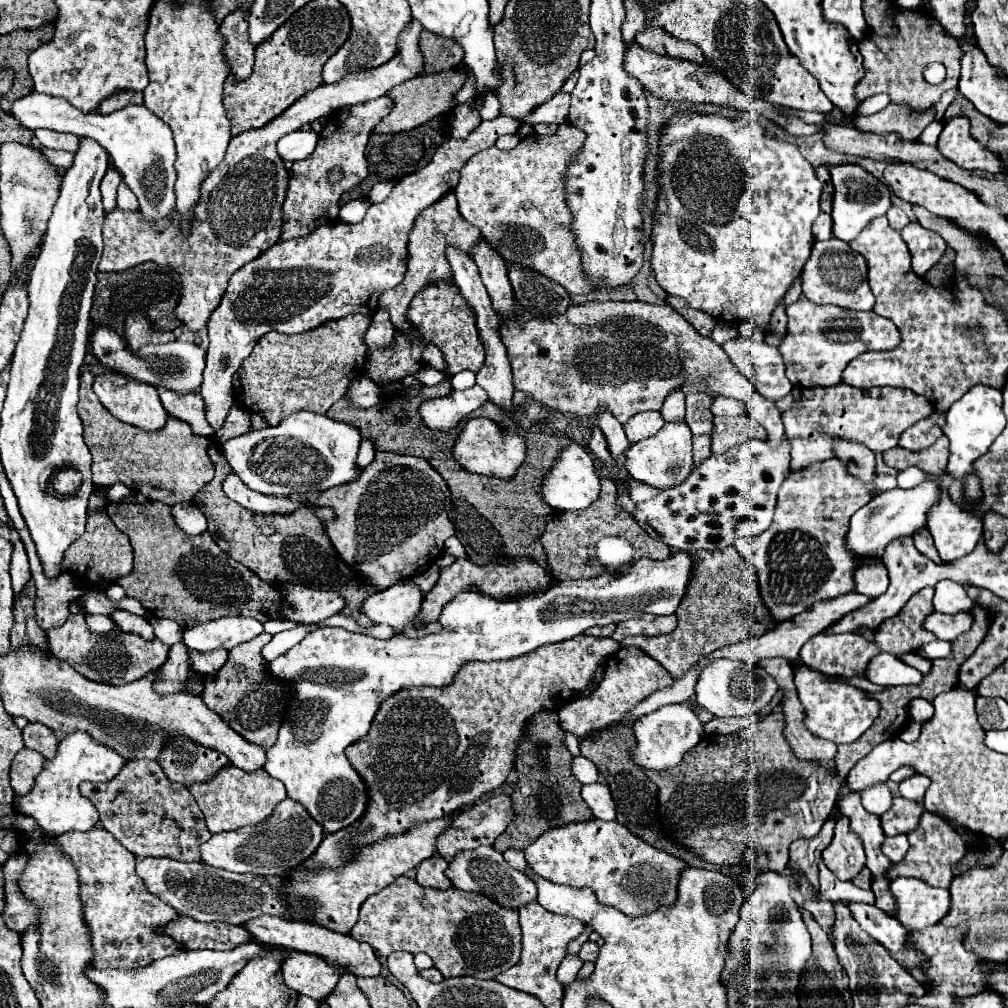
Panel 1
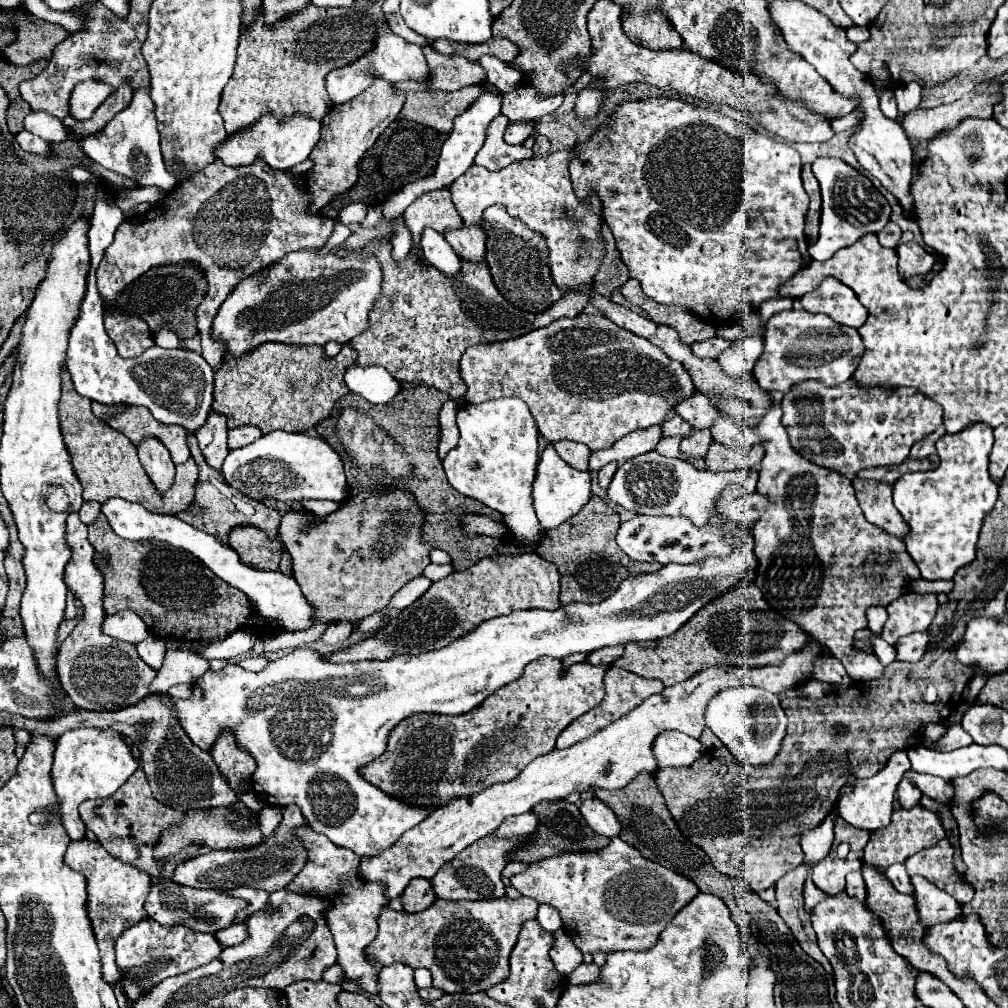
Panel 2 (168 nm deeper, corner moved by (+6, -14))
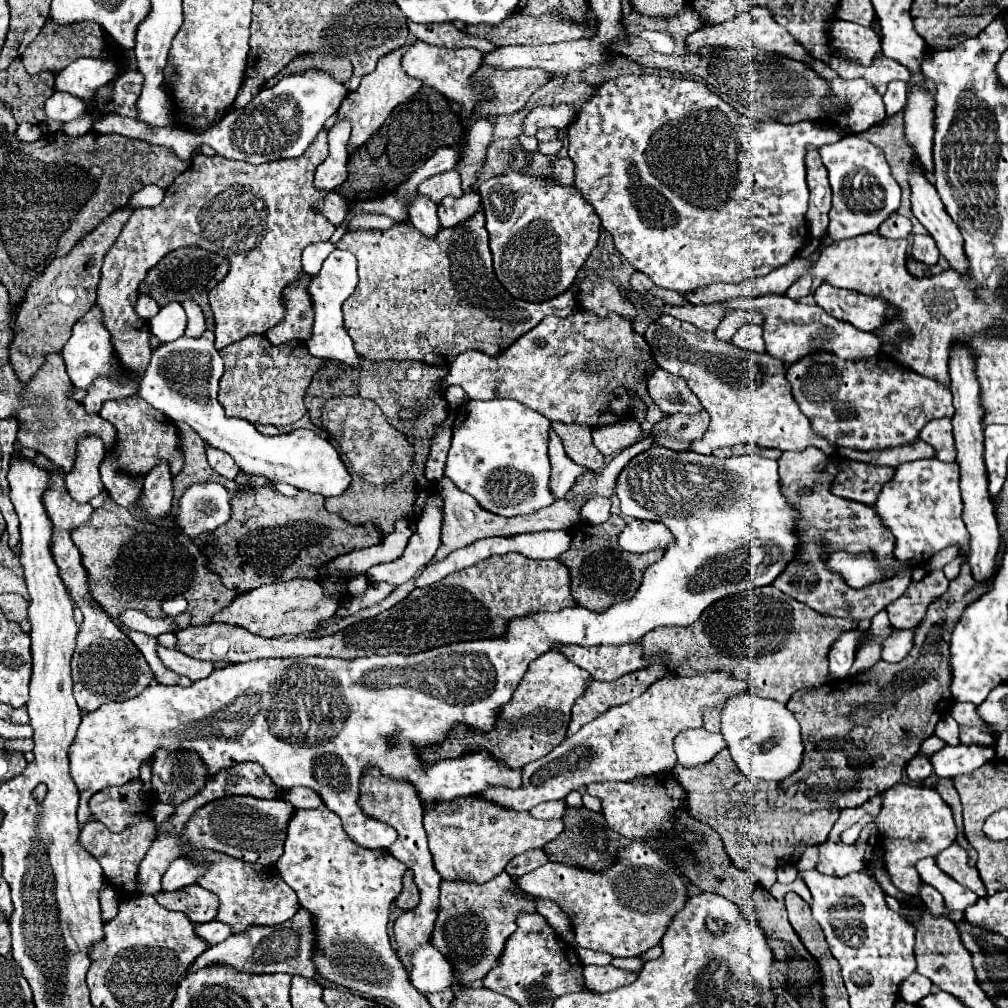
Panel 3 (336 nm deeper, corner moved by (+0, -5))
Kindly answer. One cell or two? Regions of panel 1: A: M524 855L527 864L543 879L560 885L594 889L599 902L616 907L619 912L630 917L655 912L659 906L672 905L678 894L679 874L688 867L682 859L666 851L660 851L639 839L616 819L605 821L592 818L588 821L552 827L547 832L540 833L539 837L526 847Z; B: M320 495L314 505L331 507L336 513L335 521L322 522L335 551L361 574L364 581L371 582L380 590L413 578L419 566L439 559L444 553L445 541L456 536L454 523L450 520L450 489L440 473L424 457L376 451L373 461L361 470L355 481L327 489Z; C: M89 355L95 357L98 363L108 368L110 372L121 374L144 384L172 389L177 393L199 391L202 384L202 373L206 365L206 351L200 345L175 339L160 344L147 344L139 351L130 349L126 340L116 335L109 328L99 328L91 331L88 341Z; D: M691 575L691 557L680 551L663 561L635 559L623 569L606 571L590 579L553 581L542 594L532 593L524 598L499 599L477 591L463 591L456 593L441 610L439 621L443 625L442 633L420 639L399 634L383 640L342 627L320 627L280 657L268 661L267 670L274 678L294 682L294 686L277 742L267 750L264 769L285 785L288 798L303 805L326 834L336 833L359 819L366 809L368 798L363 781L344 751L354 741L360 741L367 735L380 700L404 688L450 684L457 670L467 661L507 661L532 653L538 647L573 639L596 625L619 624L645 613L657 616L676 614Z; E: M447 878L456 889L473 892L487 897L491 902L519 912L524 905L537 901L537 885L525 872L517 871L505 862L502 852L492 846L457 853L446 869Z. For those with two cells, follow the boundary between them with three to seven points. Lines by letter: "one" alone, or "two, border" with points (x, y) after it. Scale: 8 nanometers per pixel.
A: one
B: one
C: one
D: one
E: one

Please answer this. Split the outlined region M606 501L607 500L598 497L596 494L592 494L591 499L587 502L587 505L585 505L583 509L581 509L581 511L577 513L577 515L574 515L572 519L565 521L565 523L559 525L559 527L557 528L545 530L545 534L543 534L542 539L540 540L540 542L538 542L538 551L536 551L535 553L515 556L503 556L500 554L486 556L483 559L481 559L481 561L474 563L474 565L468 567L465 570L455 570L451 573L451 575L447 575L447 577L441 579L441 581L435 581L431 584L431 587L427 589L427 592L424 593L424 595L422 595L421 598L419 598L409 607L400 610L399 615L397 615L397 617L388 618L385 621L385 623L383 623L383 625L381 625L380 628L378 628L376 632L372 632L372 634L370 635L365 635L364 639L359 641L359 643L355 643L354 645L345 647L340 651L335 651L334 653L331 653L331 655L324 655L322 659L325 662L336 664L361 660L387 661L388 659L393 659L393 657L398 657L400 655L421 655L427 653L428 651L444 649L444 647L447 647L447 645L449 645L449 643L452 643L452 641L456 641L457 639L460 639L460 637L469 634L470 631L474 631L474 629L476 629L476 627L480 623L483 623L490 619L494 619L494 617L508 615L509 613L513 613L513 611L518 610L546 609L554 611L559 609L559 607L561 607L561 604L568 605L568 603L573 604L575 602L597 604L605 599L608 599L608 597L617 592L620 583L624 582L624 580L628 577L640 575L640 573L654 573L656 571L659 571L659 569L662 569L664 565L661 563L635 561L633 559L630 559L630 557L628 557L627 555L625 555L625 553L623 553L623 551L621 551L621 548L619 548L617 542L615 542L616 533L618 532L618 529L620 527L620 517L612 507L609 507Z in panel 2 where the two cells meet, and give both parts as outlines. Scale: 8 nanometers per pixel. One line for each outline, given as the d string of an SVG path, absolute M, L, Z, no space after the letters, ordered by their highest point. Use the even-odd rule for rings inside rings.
M592 494L587 505L574 515L572 519L565 521L562 525L554 529L545 530L542 539L538 542L537 555L546 559L549 563L557 566L560 574L560 597L562 605L568 603L588 603L597 604L617 592L620 583L631 576L640 573L654 573L663 568L663 564L658 562L641 562L630 559L615 542L616 533L620 527L619 515L612 507L609 507L607 500Z
M537 553L515 556L500 554L486 556L465 570L453 571L441 581L435 581L427 592L409 607L400 610L397 617L388 618L376 632L331 655L322 658L329 663L352 661L387 661L400 655L421 655L428 651L444 649L474 631L476 627L494 617L518 610L561 607L560 574L557 566Z

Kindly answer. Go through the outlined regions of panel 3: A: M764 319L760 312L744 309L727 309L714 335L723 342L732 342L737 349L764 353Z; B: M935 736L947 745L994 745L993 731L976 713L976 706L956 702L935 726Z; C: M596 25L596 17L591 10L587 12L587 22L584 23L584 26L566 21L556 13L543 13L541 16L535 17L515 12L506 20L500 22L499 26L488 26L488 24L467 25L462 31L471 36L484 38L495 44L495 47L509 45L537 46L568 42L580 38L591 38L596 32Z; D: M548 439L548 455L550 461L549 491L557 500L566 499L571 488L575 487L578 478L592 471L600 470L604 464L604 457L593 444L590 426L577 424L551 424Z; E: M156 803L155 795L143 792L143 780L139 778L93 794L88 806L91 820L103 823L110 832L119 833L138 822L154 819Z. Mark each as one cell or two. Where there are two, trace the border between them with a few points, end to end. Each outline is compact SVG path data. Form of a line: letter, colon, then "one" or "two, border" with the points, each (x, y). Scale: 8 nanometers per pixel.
A: two, border (761, 325), (752, 322), (746, 323), (732, 336), (731, 340)
B: two, border (947, 713), (956, 721), (958, 726), (957, 739), (960, 743)
C: one
D: two, border (552, 431), (560, 439), (565, 453), (576, 463), (583, 465), (591, 471)
E: one

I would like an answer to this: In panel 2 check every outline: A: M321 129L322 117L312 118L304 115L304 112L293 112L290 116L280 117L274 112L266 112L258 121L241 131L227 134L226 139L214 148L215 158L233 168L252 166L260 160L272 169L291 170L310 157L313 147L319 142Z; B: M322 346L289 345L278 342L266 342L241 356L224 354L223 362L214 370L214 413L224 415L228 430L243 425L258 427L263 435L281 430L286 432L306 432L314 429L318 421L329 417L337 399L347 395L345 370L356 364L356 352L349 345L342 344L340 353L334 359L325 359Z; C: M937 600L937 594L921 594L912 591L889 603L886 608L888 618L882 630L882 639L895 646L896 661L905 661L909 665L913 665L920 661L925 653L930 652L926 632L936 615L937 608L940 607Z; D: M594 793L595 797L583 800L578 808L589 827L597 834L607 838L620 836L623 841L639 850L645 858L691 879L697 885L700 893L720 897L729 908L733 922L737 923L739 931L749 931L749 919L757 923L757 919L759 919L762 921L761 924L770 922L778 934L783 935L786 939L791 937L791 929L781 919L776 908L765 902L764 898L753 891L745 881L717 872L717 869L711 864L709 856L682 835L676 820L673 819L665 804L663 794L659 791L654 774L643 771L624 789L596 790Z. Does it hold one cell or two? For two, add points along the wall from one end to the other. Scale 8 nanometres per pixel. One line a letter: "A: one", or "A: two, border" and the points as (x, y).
A: one
B: one
C: two, border (925, 632), (913, 631), (902, 635), (894, 644)
D: two, border (596, 796), (614, 812), (621, 825), (620, 835)

